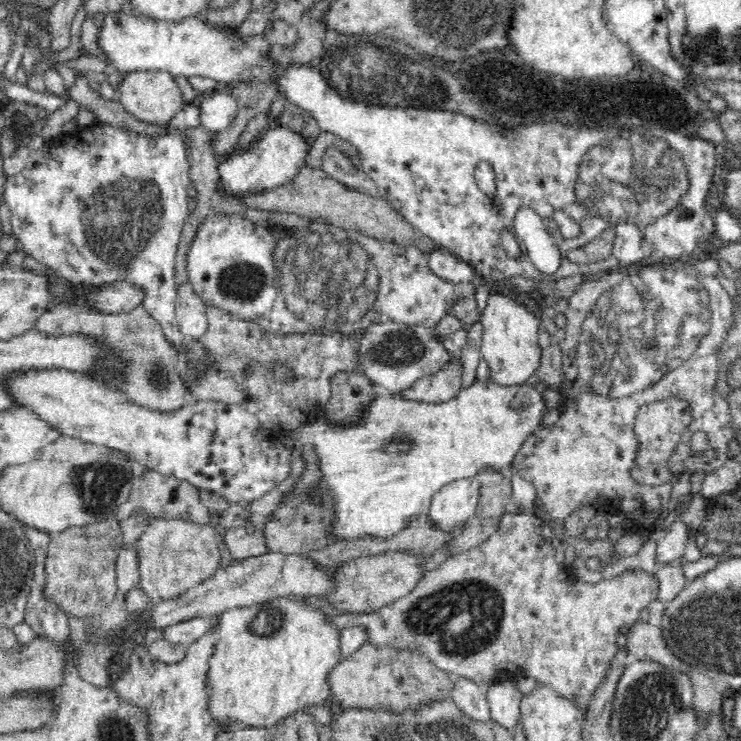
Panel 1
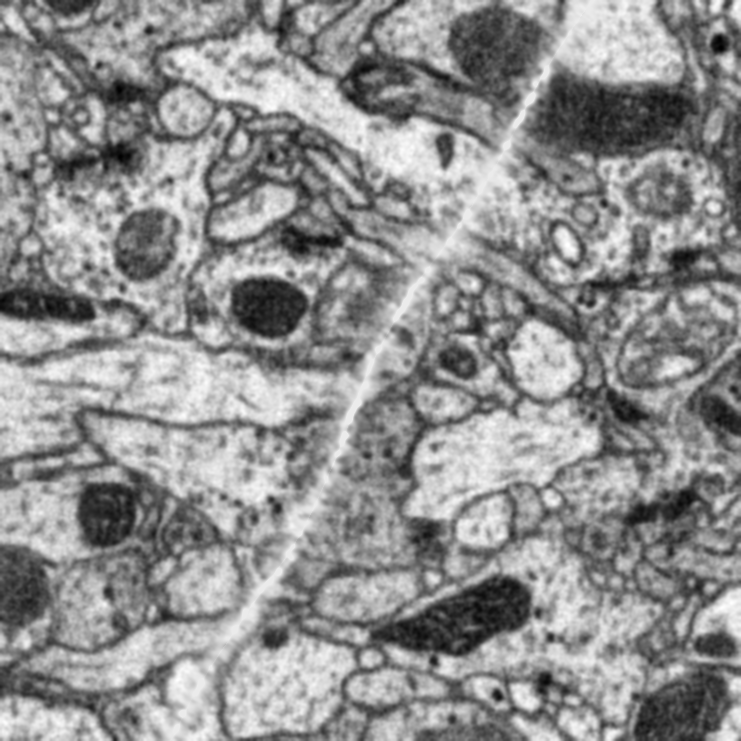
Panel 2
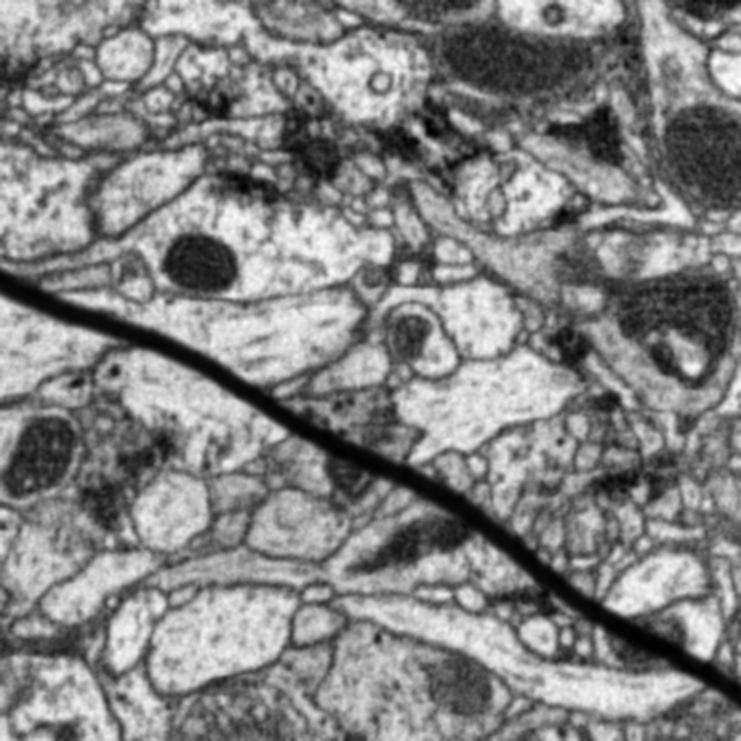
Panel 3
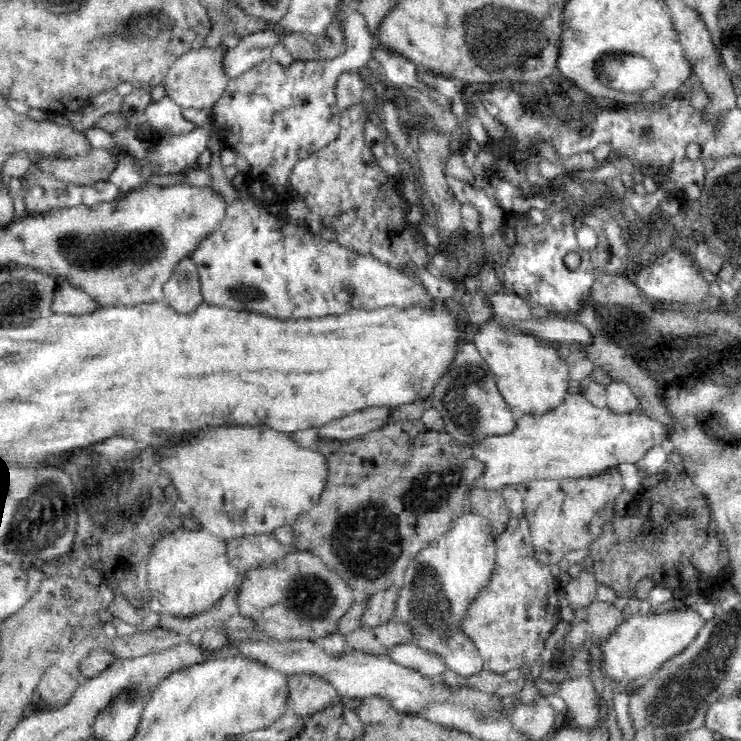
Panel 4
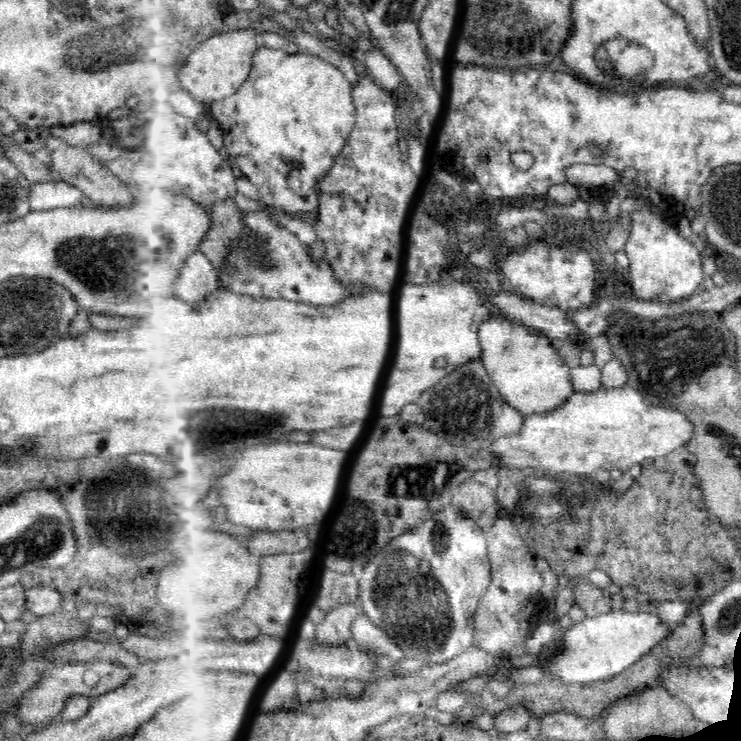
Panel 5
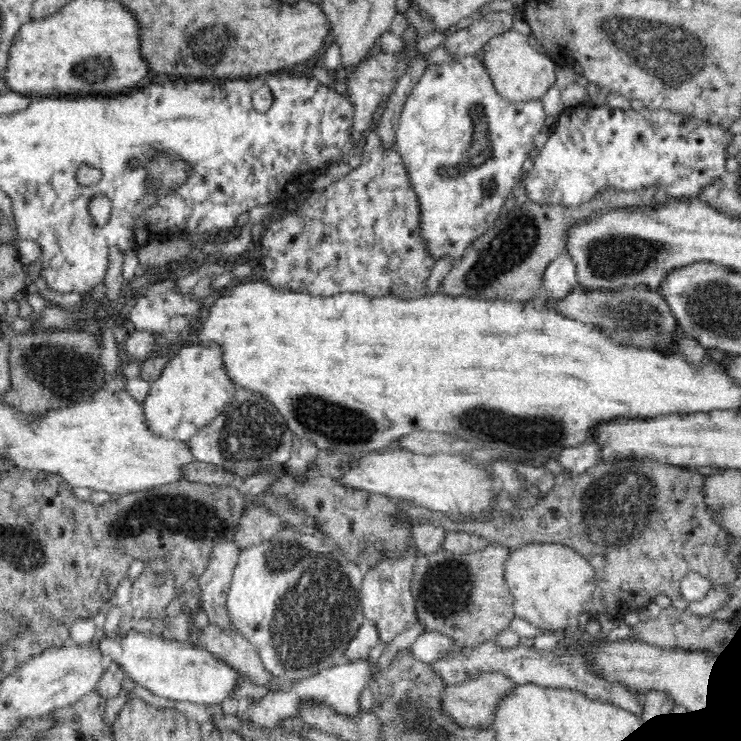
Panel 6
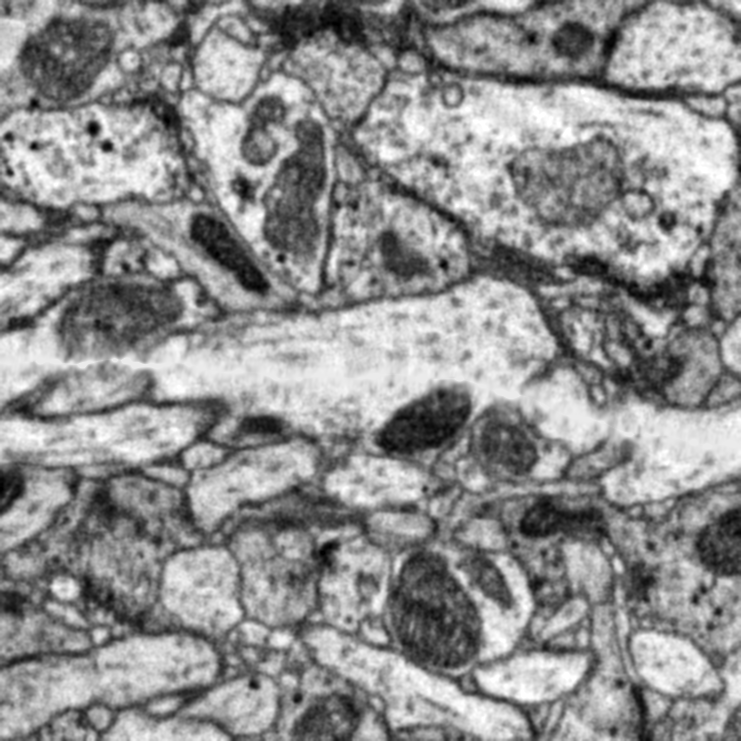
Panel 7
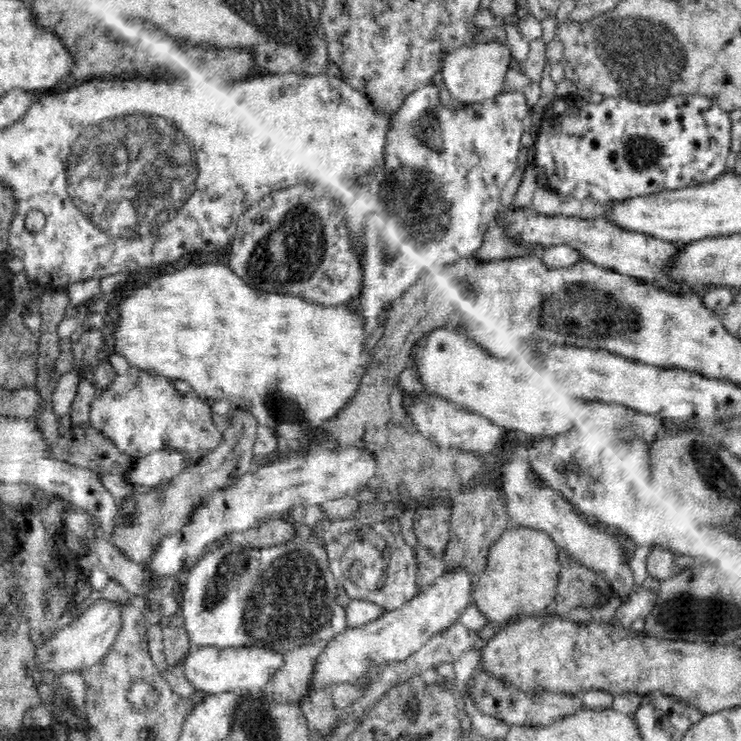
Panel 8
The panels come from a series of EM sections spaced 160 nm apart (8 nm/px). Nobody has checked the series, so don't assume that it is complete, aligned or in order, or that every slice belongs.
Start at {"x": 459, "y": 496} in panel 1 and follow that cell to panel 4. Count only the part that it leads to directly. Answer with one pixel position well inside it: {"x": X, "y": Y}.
{"x": 439, "y": 584}

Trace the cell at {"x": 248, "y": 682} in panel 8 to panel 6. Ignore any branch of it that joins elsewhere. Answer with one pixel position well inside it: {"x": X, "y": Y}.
{"x": 165, "y": 668}

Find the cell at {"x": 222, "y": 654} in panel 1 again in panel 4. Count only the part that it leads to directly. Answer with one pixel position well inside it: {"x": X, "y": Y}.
{"x": 196, "y": 708}

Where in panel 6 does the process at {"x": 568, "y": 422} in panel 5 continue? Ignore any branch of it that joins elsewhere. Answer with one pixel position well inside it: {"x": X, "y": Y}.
{"x": 105, "y": 444}

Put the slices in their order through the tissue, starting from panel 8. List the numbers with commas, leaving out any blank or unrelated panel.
8, 7, 6, 5, 4, 3, 2, 1

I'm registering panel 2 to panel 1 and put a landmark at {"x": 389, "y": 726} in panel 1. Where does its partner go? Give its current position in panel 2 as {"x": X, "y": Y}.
{"x": 421, "y": 732}

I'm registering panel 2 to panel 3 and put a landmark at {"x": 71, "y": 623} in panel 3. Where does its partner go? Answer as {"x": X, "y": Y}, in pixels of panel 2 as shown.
{"x": 107, "y": 692}

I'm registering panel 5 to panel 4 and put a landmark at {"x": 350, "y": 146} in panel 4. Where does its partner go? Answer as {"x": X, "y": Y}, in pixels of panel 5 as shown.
{"x": 364, "y": 142}

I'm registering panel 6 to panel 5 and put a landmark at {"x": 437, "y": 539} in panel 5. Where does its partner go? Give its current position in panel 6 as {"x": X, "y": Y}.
{"x": 287, "y": 552}

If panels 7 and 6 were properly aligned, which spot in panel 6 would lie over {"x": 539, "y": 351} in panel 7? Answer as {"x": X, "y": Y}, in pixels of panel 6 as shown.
{"x": 193, "y": 352}

